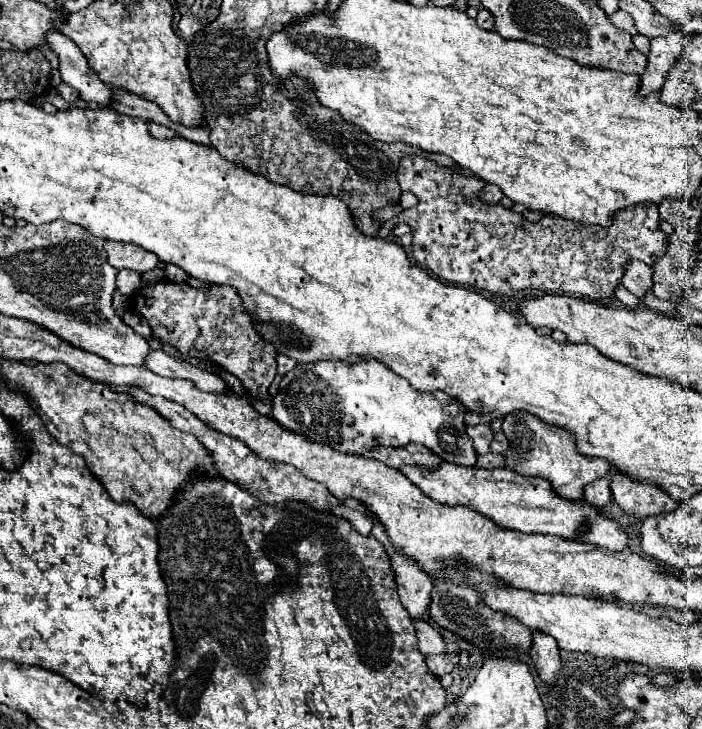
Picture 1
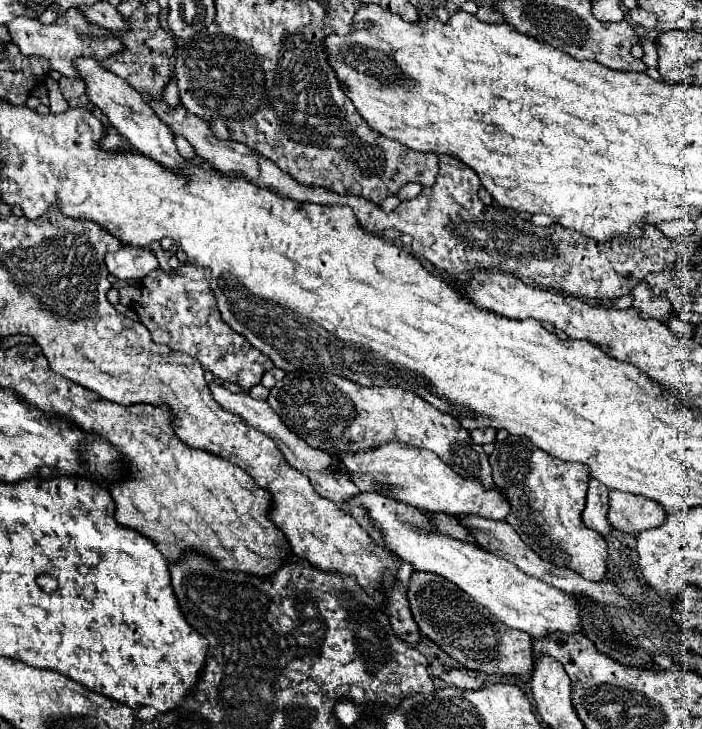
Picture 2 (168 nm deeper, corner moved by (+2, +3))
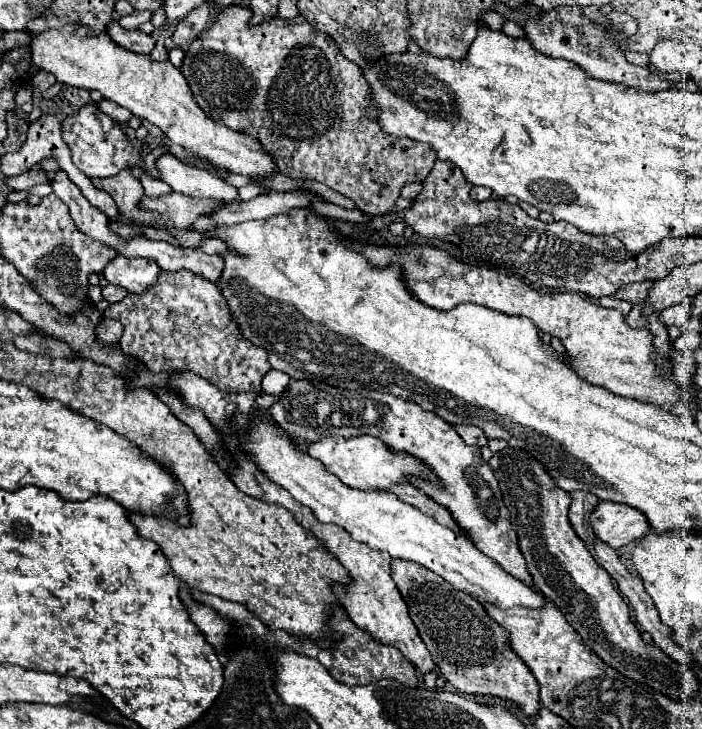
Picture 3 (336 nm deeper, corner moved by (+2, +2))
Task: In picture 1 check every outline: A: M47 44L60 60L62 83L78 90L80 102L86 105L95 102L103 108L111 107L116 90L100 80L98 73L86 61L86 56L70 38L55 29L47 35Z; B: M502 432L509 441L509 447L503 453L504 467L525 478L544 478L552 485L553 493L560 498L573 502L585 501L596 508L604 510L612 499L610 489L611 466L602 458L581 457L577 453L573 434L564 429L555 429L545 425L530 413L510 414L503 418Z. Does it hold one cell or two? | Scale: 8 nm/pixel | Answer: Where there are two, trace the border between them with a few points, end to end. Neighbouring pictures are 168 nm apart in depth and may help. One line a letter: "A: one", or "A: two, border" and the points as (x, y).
A: one
B: two, border (609, 476), (599, 477), (590, 481), (583, 488), (582, 497), (585, 500)

